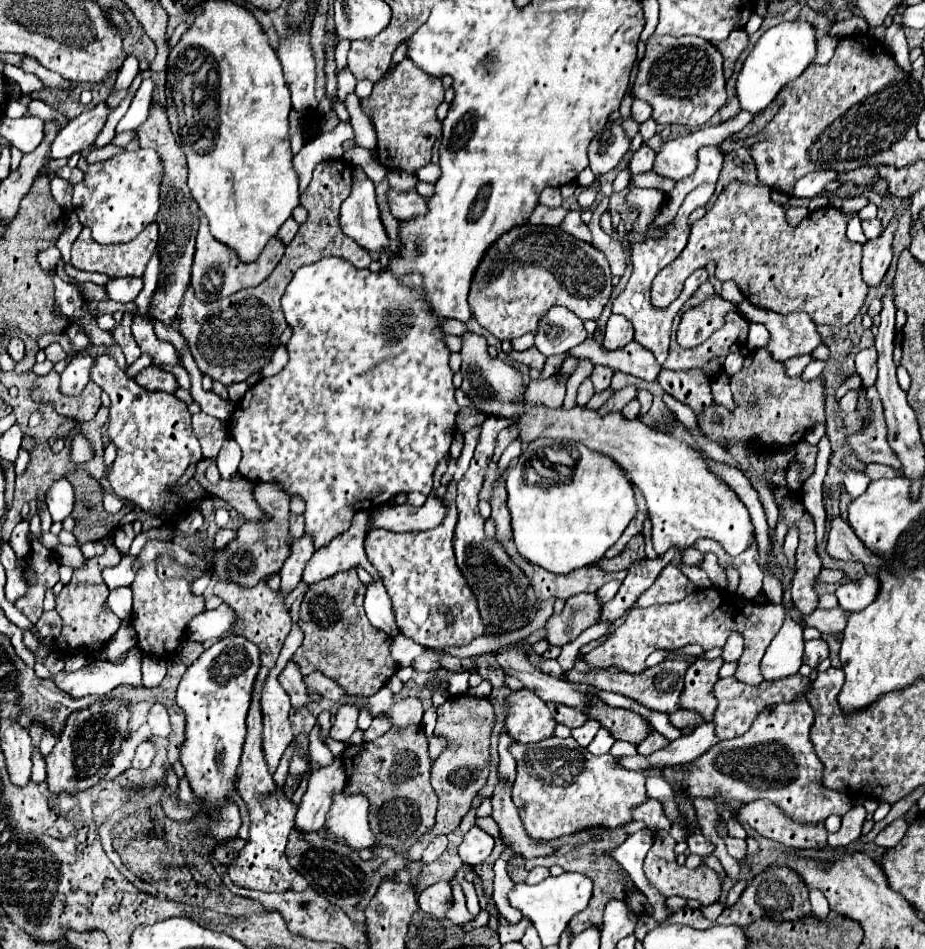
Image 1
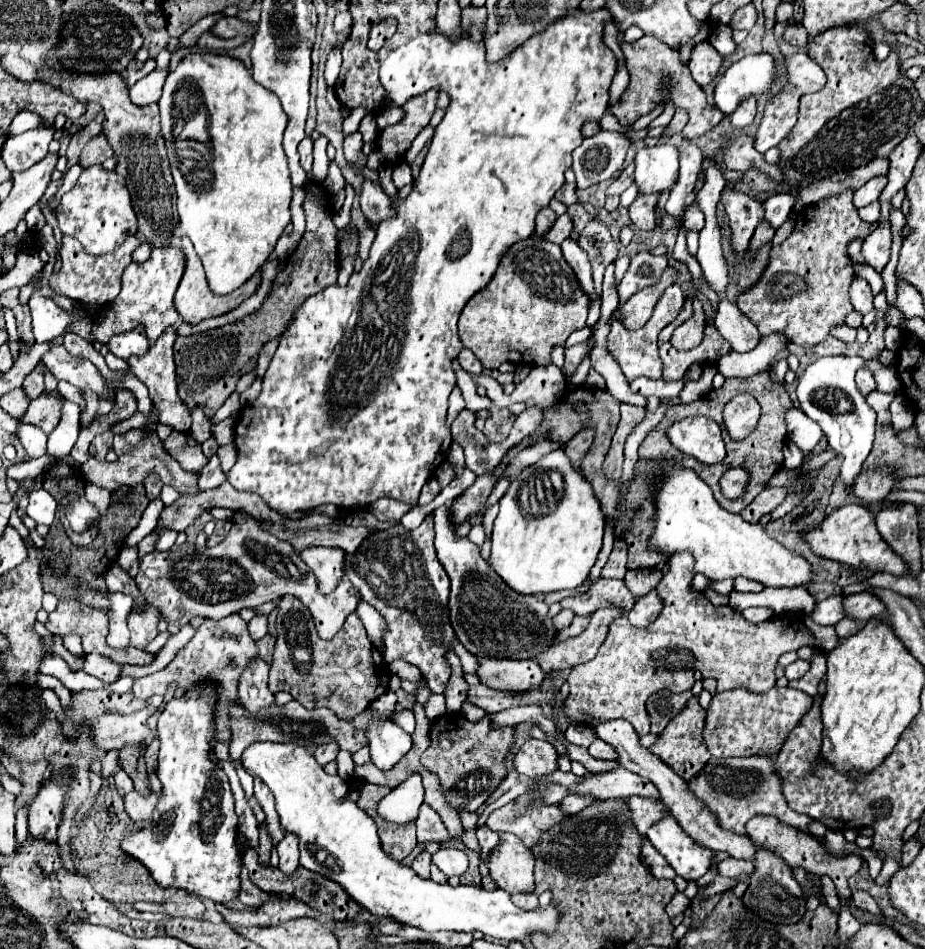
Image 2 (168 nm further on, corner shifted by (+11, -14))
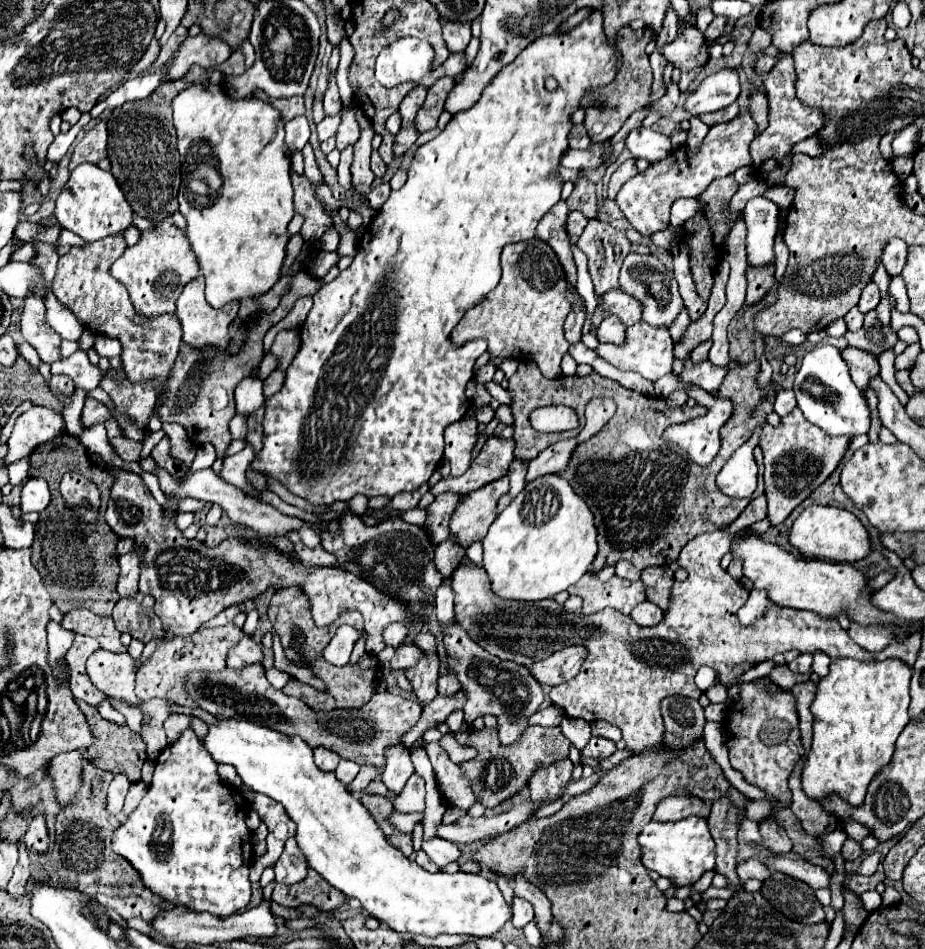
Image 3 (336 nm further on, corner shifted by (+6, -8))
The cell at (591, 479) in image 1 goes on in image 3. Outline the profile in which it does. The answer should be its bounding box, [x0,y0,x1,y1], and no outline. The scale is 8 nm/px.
[483,474,597,602]

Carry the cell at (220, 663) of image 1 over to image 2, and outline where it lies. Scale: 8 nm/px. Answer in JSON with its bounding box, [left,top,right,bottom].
[120,680,240,902]

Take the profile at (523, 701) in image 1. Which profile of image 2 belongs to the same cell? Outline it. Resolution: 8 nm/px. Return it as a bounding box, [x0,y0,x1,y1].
[514,740,556,778]

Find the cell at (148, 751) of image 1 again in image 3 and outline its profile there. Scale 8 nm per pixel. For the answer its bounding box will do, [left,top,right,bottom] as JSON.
[107,774,131,816]

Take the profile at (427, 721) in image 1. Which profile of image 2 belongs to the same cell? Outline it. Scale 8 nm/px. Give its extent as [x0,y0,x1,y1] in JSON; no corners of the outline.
[378,774,424,824]

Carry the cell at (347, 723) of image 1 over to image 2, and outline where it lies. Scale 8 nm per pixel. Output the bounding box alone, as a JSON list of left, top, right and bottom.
[314,742,340,766]

